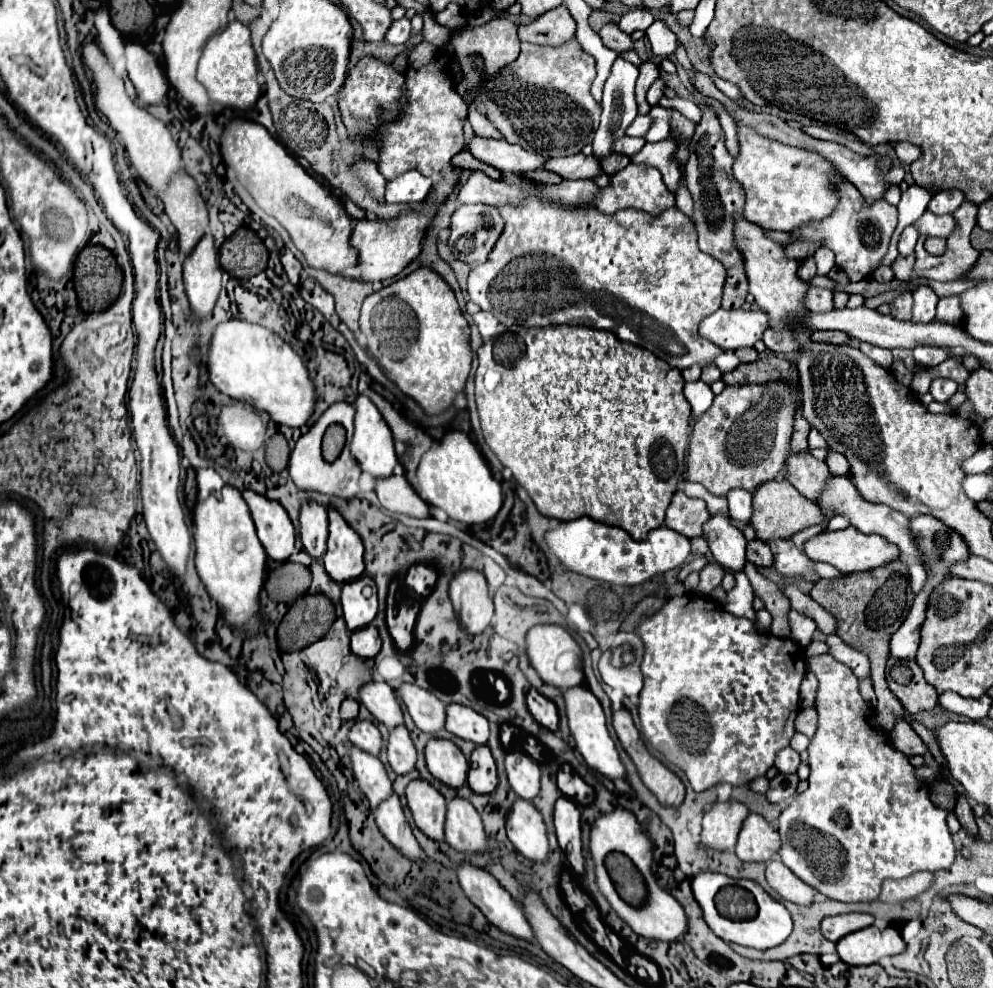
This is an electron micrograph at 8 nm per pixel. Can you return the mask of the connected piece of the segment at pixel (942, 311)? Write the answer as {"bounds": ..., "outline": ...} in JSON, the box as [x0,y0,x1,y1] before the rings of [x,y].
{"bounds":[936,297,962,323],"outline":[[[946,297],[946,299],[940,299],[938,301],[938,307],[936,307],[936,319],[940,323],[960,323],[962,321],[962,309],[960,309],[960,297]]]}

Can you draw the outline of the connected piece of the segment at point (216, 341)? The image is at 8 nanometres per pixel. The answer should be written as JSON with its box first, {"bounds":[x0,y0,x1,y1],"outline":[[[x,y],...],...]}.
{"bounds":[208,319,314,427],"outline":[[[238,319],[220,323],[210,341],[208,373],[224,395],[266,411],[280,425],[304,427],[314,411],[314,385],[306,365],[284,339],[266,327]]]}

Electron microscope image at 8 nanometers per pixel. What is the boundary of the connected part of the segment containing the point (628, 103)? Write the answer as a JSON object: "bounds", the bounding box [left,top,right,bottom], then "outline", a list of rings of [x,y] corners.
{"bounds":[594,57,638,159],"outline":[[[618,57],[612,65],[612,73],[604,85],[604,97],[602,97],[602,121],[600,121],[600,127],[596,129],[596,135],[594,135],[594,157],[598,159],[604,159],[608,155],[614,153],[614,141],[622,139],[622,135],[626,135],[626,129],[628,125],[634,121],[634,117],[638,115],[638,109],[636,109],[636,101],[634,101],[634,85],[636,85],[636,77],[638,77],[638,67],[632,65],[630,61]]]}

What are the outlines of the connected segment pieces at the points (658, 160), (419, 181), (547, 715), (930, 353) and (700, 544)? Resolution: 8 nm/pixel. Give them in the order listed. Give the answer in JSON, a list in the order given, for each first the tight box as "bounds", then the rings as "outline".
[{"bounds":[632,137,682,191],"outline":[[[672,137],[670,139],[664,139],[660,143],[648,143],[640,153],[636,153],[632,157],[632,163],[644,163],[644,165],[654,165],[666,185],[676,191],[676,185],[678,185],[678,179],[682,177],[680,173],[680,165],[676,161],[676,151],[678,151],[678,141],[674,141]]]},{"bounds":[386,171,434,203],"outline":[[[408,171],[386,185],[386,201],[388,203],[418,203],[426,201],[434,181],[430,177],[420,175],[418,171]]]},{"bounds":[526,689,560,731],"outline":[[[530,689],[528,697],[526,697],[526,703],[528,703],[528,709],[530,709],[532,717],[540,725],[544,725],[550,731],[558,731],[558,721],[560,721],[558,709],[556,709],[556,705],[548,697],[540,695],[536,689]]]},{"bounds":[912,347,948,367],"outline":[[[916,347],[912,353],[914,353],[914,359],[924,367],[940,365],[948,357],[946,349],[940,349],[940,347]]]},{"bounds":[690,537,714,561],"outline":[[[698,537],[690,540],[691,553],[703,553],[707,561],[714,561],[714,557],[708,547],[708,543],[703,538],[704,537]]]}]

